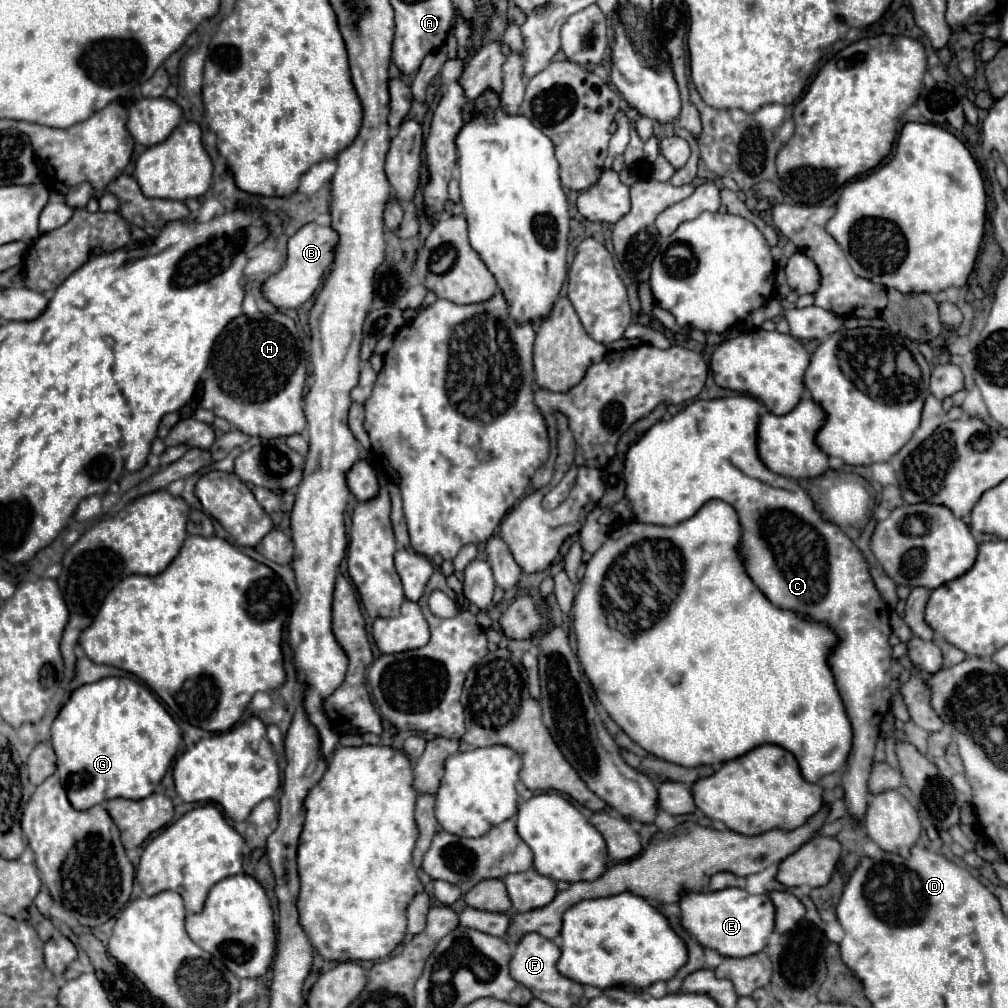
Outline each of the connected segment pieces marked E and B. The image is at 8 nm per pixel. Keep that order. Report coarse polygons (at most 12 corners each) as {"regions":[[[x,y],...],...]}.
{"regions":[[[680,893],[680,925],[702,947],[748,957],[774,929],[768,895]],[[304,225],[288,241],[286,265],[264,297],[296,309],[334,263],[338,233]]]}

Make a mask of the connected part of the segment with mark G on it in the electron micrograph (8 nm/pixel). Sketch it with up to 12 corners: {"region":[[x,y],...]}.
{"region":[[130,677],[72,691],[52,723],[74,809],[144,799],[182,731]]}

